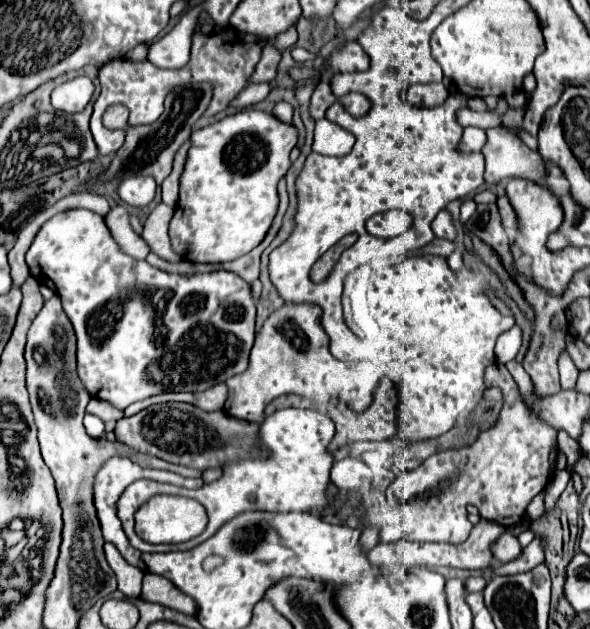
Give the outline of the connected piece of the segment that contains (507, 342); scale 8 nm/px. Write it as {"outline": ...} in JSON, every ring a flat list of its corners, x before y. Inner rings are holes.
{"outline":[[512,326,508,332,504,332,498,342,496,342,496,360,506,364,510,360,514,360,514,356,518,354,518,348,520,348,520,342,522,342,522,334,520,334,520,328,518,326]]}

